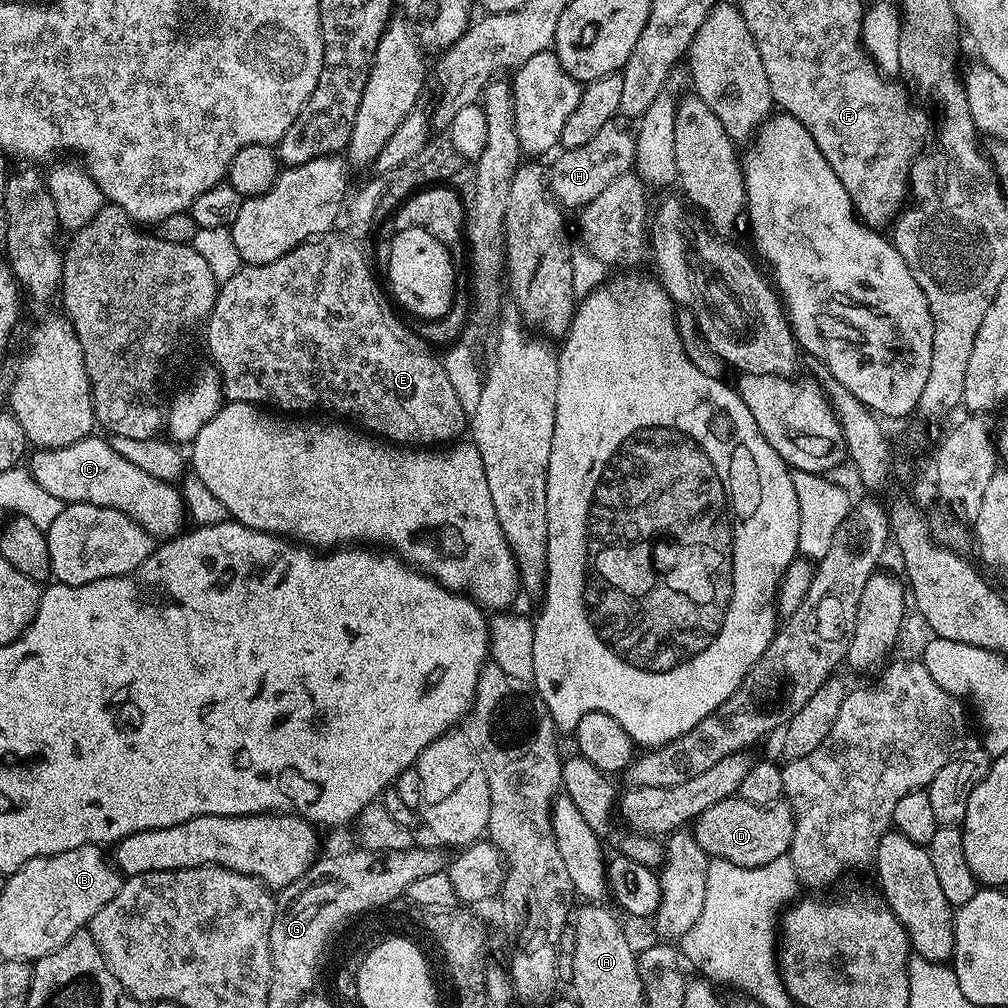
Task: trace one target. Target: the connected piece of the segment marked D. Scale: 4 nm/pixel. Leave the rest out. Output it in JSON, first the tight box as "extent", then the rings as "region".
{"extent":[694,795,795,868],"region":[[[734,795],[707,808],[695,821],[694,835],[698,846],[702,846],[709,858],[734,862],[734,866],[757,868],[788,854],[794,838],[795,821],[787,799],[762,805],[746,802]]]}

